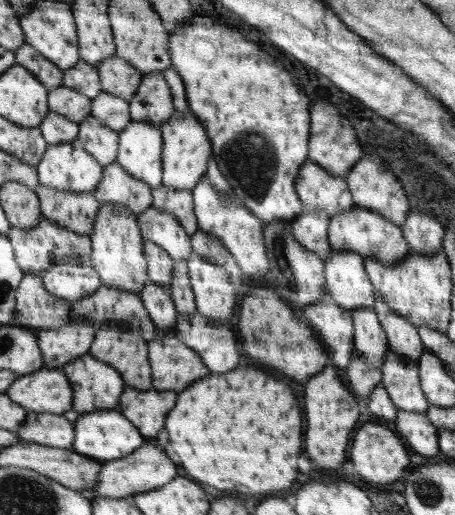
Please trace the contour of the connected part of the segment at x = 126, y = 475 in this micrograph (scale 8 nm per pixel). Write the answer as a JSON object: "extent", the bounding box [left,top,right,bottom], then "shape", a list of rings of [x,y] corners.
{"extent":[87,442,177,498],"shape":[[[151,442],[133,450],[133,454],[117,461],[103,463],[99,483],[93,489],[87,489],[88,497],[125,498],[137,493],[146,493],[153,489],[161,489],[177,477],[177,463],[168,451],[155,446]]]}

